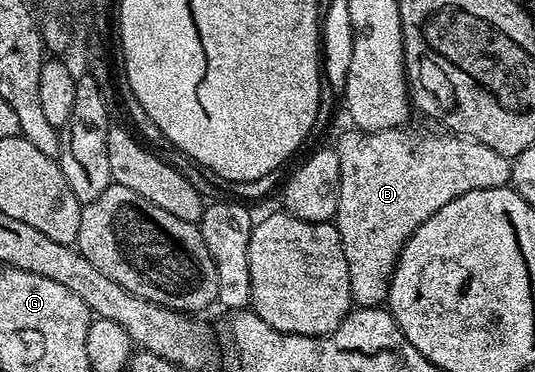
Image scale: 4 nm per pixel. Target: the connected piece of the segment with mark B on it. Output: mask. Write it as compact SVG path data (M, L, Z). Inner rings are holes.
M403 127L387 128L377 132L351 130L334 141L338 158L340 181L336 184L336 214L334 223L342 238L342 250L346 254L346 266L350 270L352 299L361 308L375 308L388 298L388 287L400 257L404 243L412 237L414 230L426 222L446 202L454 202L470 190L502 188L512 179L512 160L490 150L477 140L461 138L455 134L444 136L420 136L416 141L404 133Z

